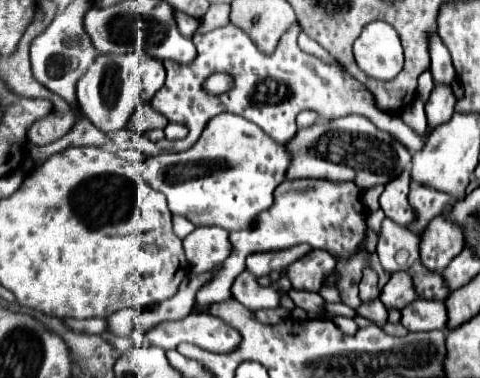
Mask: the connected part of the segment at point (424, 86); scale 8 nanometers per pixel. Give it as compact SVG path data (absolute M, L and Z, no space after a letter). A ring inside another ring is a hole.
M426 69L426 71L424 71L424 75L420 75L420 81L418 81L418 99L426 103L426 101L428 101L430 91L432 91L432 87L434 87L432 73L430 73L430 69Z

